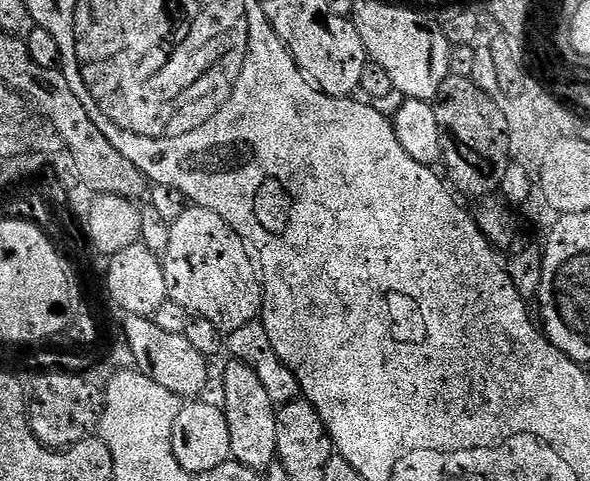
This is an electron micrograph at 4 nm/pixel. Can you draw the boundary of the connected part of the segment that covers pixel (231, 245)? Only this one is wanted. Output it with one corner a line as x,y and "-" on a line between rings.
188,206
183,216
170,224
169,253
163,260
163,272
170,302
184,307
188,316
213,321
224,333
234,333
237,329
254,324
260,318
263,285
256,260
241,236
209,209

